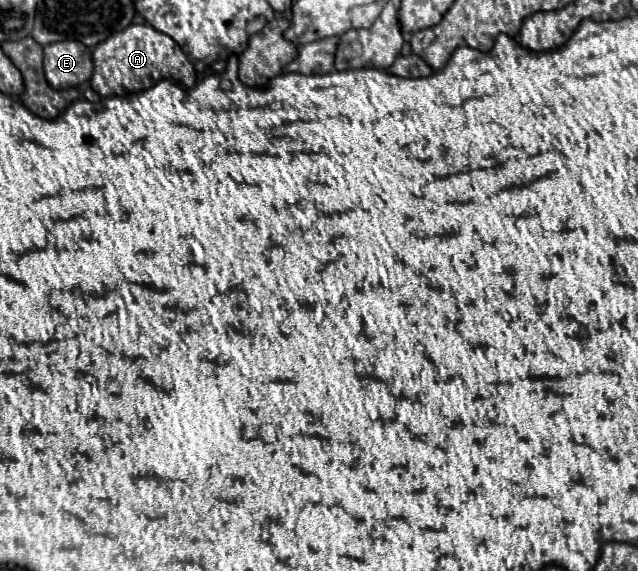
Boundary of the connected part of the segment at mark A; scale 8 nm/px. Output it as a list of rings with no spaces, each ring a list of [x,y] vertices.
[[[129,25],[127,29],[111,35],[103,43],[99,43],[93,51],[93,77],[91,87],[101,97],[115,97],[115,95],[131,95],[141,93],[163,79],[171,79],[185,87],[195,85],[195,69],[181,47],[165,33],[153,29],[151,25]]]

